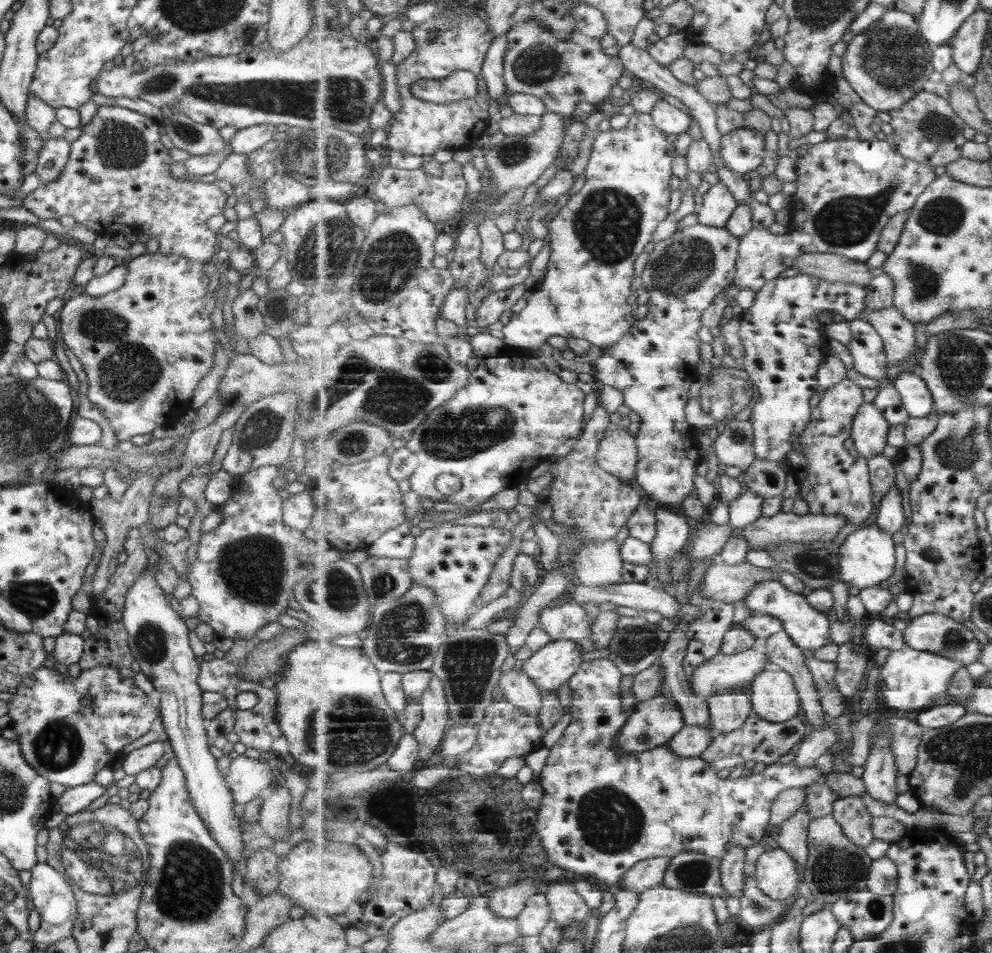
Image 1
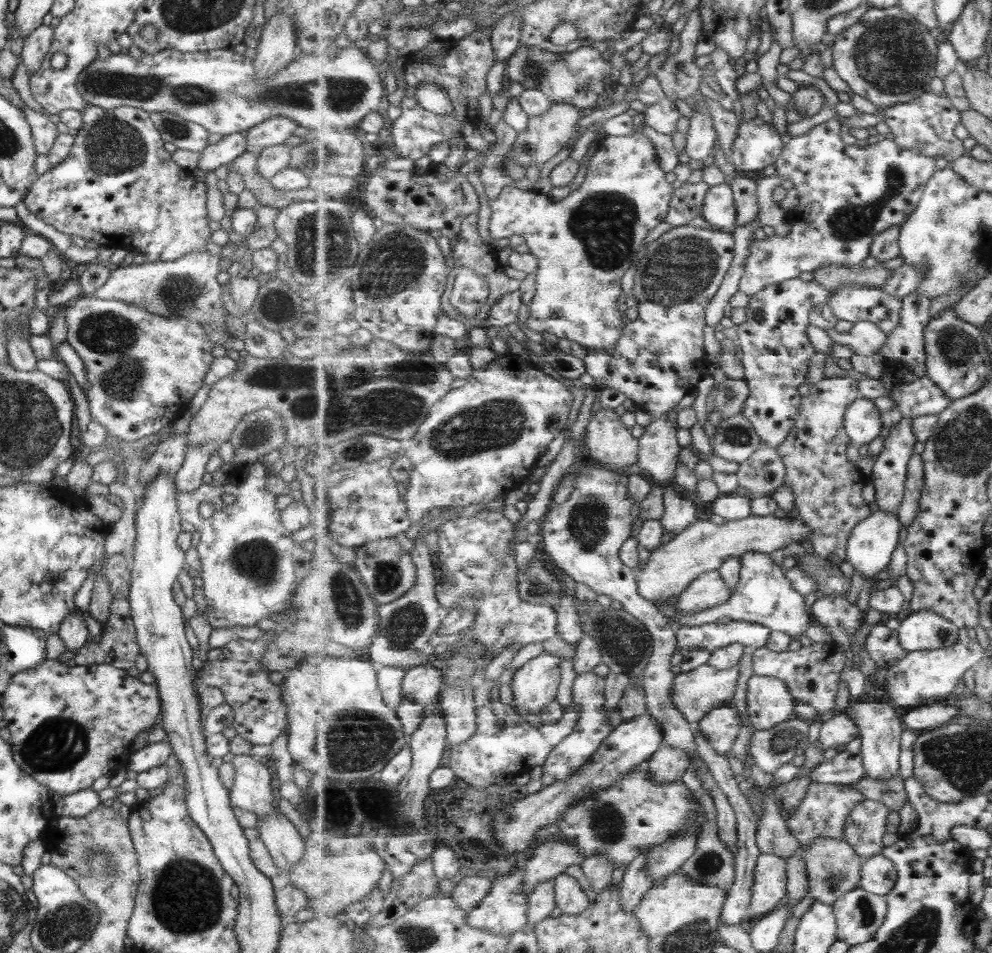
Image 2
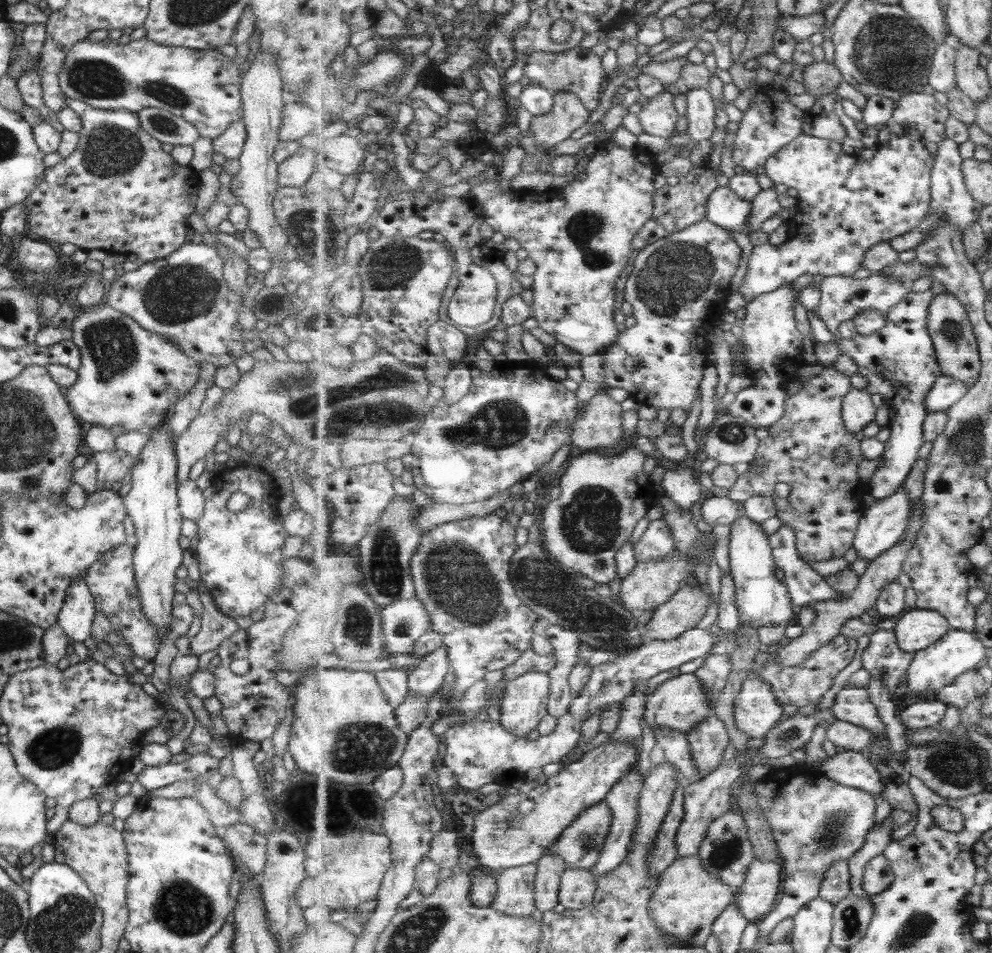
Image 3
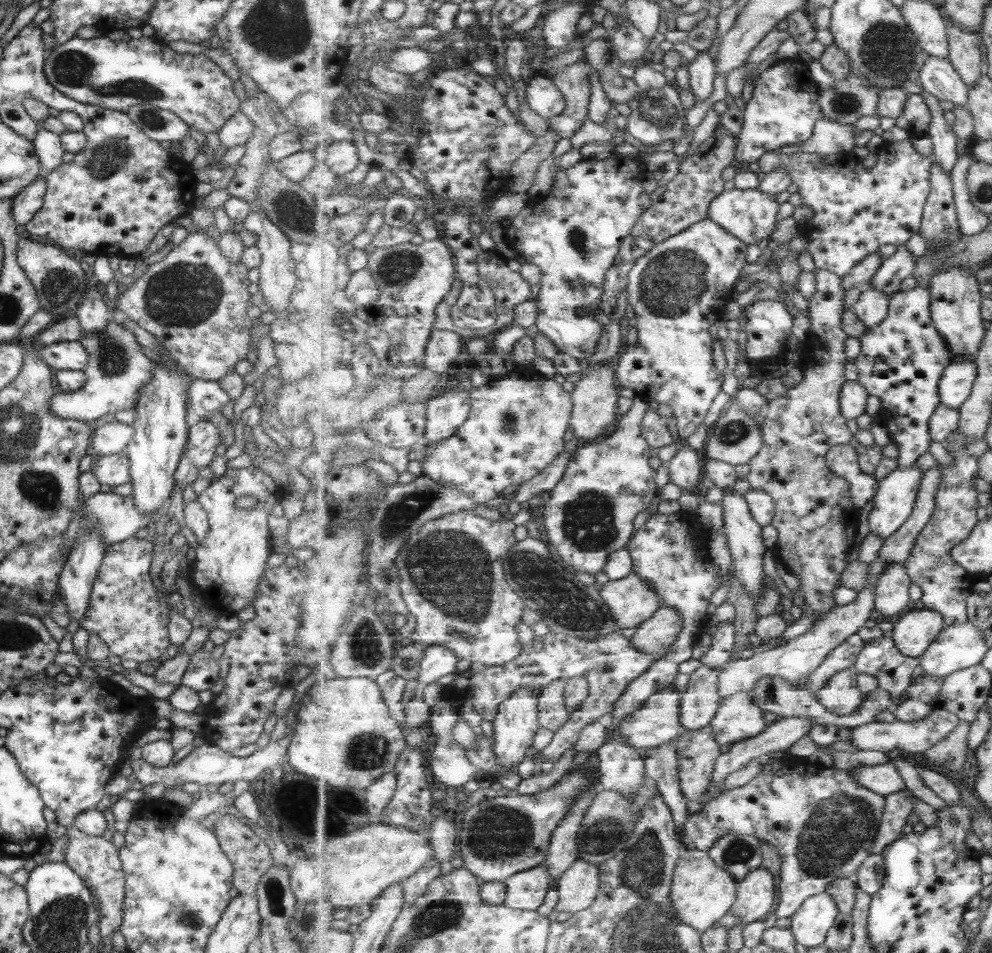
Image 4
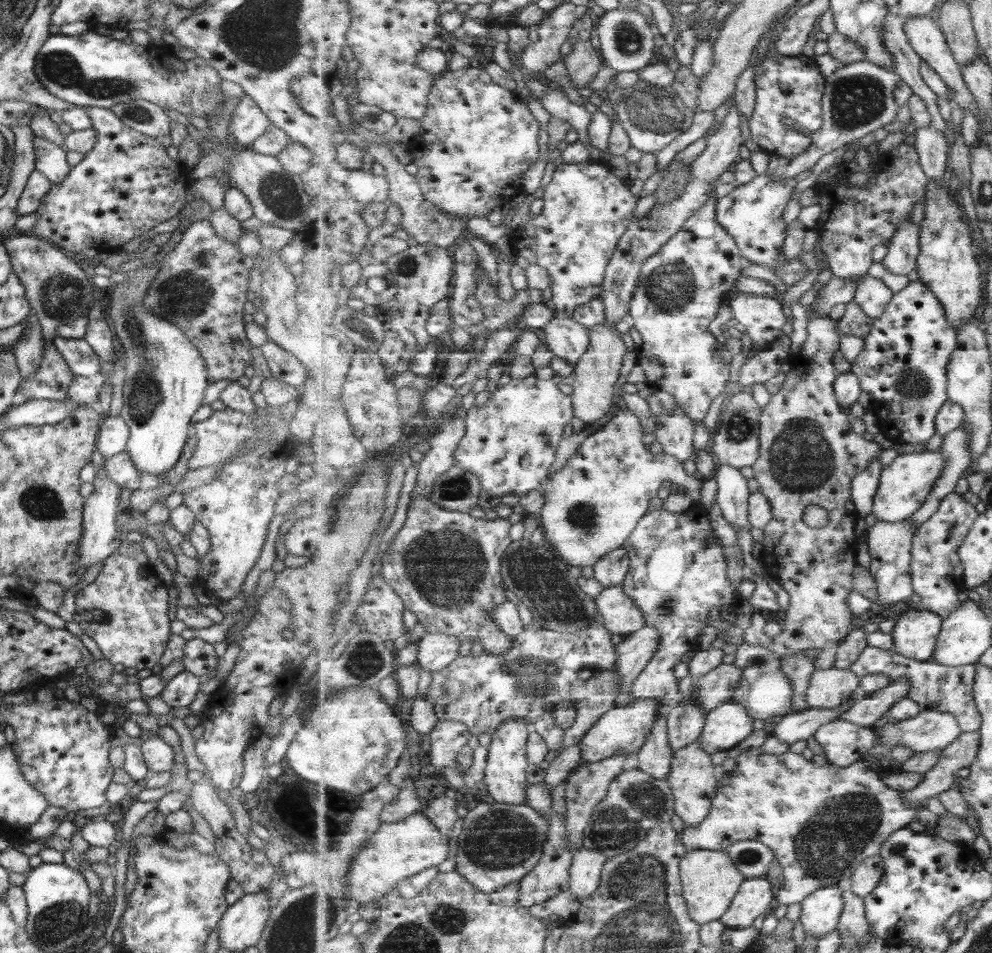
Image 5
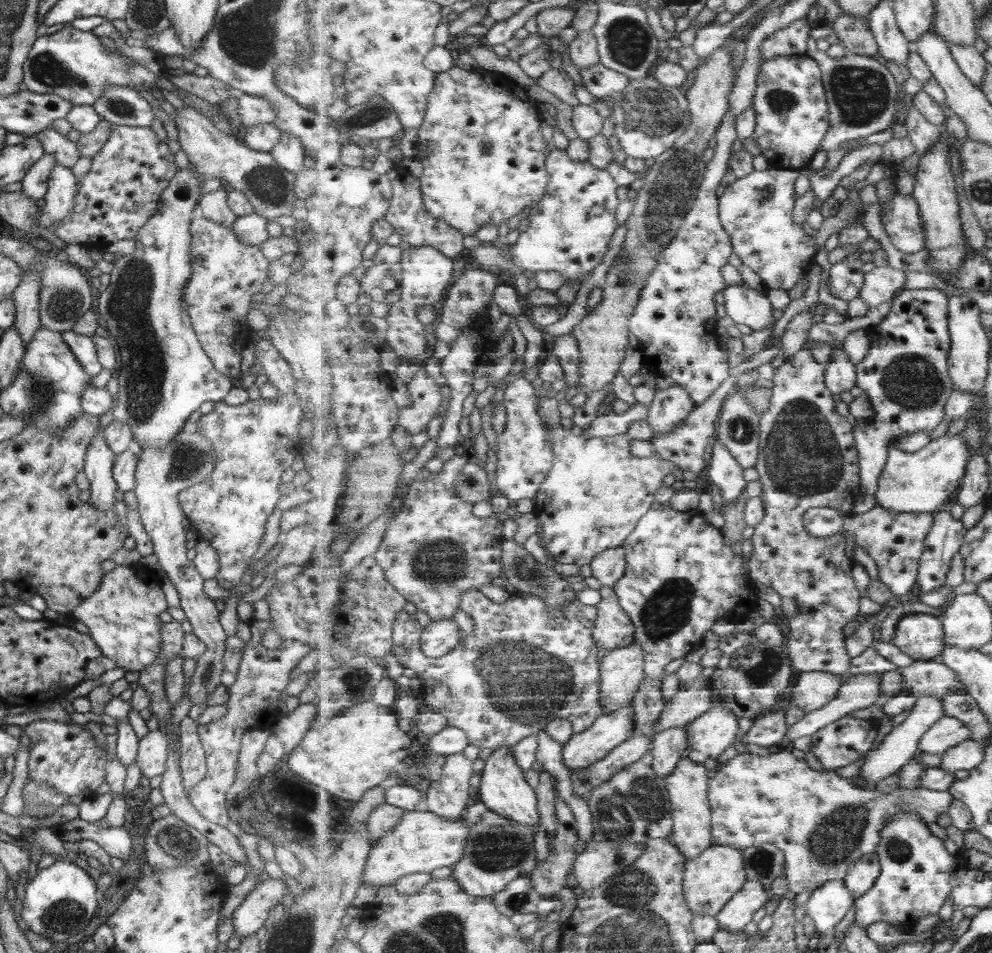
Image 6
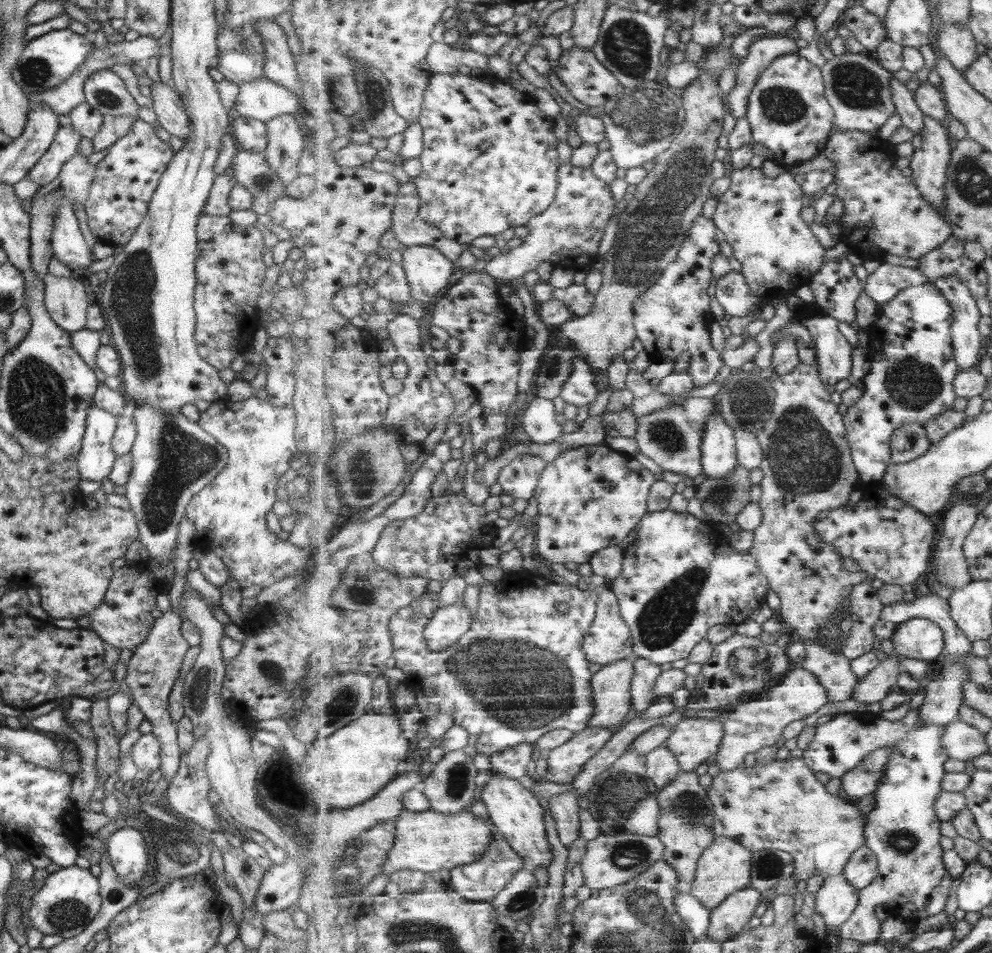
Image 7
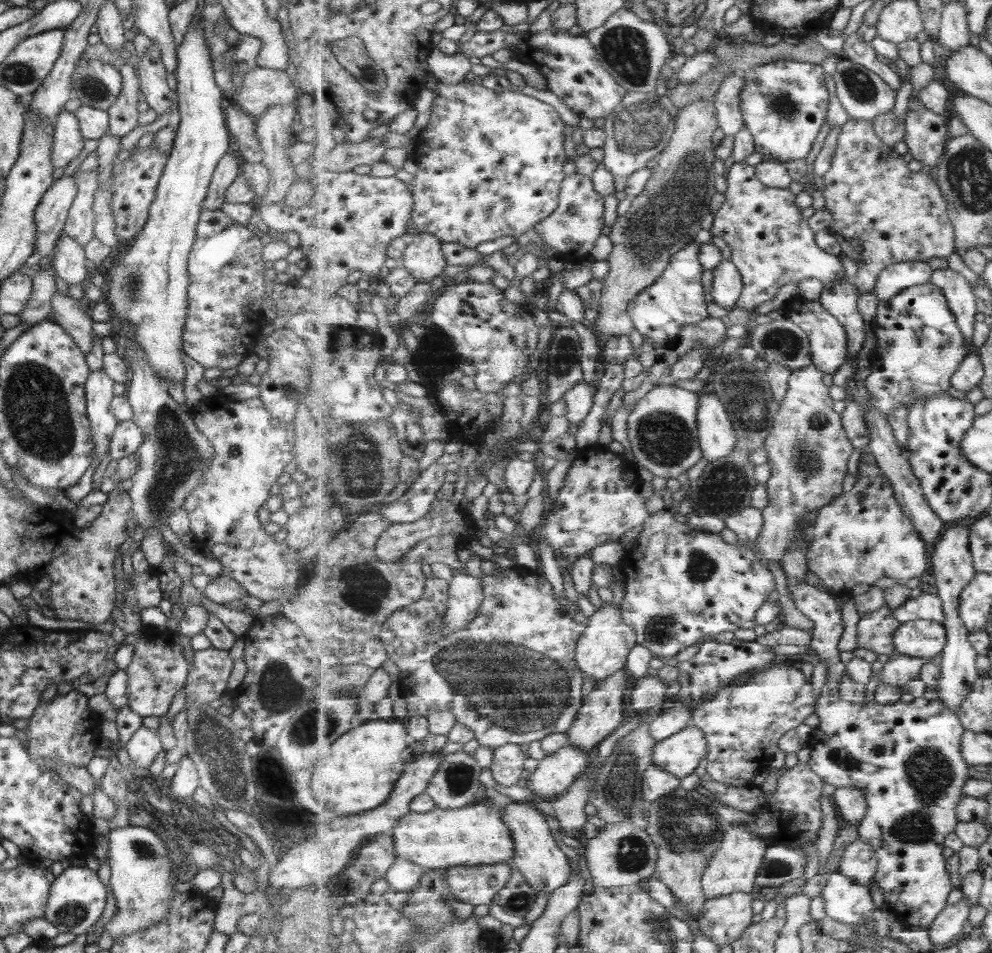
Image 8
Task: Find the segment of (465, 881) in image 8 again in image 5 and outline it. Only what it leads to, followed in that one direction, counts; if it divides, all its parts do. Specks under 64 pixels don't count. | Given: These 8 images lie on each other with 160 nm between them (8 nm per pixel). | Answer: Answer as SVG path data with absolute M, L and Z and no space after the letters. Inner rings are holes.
M479 802L477 804L471 805L471 808L467 808L465 806L465 814L462 813L463 816L463 825L462 825L462 832L458 836L457 839L457 850L455 855L455 871L459 872L459 874L463 875L463 877L467 878L469 883L475 885L477 889L481 890L483 893L487 895L491 895L491 893L495 893L499 889L503 889L503 887L511 885L512 883L519 883L523 881L523 878L530 874L531 871L538 865L540 858L543 854L543 847L546 843L548 837L548 830L550 829L550 818L546 818L541 816L540 812L532 810L529 804L505 804L504 802L495 802L487 803L487 802Z

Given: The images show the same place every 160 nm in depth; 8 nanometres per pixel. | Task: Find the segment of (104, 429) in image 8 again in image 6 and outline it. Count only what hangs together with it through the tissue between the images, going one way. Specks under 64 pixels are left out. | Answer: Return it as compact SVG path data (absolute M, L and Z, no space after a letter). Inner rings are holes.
M101 428L93 434L83 456L82 472L89 481L90 497L87 501L94 509L104 511L112 508L115 502L113 492L116 490L112 478L114 455L105 444Z

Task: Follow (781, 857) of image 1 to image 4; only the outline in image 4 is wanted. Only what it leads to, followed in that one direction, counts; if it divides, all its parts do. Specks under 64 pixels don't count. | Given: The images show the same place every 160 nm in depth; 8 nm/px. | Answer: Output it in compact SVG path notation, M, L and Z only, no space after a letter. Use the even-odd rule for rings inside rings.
M757 868L743 881L738 881L738 898L718 925L747 927L753 922L763 921L775 904L775 876L767 868Z

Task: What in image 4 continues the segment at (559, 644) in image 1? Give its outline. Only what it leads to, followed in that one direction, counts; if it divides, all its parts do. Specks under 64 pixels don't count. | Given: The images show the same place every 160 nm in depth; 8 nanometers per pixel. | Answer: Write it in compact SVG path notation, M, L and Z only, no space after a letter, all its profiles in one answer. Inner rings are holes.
M519 689L511 698L508 698L499 707L494 724L494 751L497 762L502 768L509 769L517 767L525 758L529 748L534 744L534 738L540 729L539 722L539 696L541 694L533 689Z

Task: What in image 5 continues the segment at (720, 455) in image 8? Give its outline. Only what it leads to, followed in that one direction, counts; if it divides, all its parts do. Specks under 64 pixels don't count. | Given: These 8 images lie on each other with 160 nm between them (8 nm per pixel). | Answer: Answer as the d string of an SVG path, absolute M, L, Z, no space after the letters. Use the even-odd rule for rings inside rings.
M721 465L715 474L718 485L716 501L722 510L722 516L734 526L748 529L753 525L749 520L749 499L751 490L747 484L747 478L741 474L741 470L733 466Z

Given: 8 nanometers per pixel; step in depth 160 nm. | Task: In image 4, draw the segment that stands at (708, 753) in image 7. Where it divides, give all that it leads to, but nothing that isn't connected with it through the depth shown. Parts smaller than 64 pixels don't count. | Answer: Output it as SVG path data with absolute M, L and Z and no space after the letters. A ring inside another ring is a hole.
M754 691L736 692L724 698L711 724L717 742L732 746L758 737L768 727L763 713L754 701Z

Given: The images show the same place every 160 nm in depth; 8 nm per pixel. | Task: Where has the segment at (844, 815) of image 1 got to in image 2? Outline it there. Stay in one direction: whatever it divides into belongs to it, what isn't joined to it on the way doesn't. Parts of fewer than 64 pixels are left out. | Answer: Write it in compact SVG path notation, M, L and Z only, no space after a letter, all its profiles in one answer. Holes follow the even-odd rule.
M878 800L860 802L846 824L847 842L866 860L882 853L883 836L893 810Z

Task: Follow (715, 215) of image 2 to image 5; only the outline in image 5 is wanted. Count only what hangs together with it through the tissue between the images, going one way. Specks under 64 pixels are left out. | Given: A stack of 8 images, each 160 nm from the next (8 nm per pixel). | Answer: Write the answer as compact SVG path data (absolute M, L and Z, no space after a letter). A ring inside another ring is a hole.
M769 173L757 175L751 182L743 185L737 184L734 189L725 197L717 200L718 221L733 235L738 247L742 251L742 256L748 259L751 263L767 266L782 282L788 287L797 284L799 280L807 278L809 268L801 261L791 261L786 265L780 265L778 260L782 256L782 249L786 244L787 224L784 220L786 207L792 198L792 190L795 190L797 180L795 179L774 179Z

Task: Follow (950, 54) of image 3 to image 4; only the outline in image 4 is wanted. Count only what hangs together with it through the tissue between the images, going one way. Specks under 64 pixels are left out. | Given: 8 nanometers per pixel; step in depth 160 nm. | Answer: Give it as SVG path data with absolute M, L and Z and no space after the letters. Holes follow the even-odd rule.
M930 57L921 70L920 85L940 100L968 106L970 86L957 73L950 59Z

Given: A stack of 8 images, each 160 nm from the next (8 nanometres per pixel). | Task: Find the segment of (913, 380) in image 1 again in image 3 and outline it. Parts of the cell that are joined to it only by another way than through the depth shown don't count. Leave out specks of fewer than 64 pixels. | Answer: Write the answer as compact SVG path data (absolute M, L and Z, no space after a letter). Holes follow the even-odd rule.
M942 375L925 397L930 412L947 412L967 395L968 386L956 378Z

